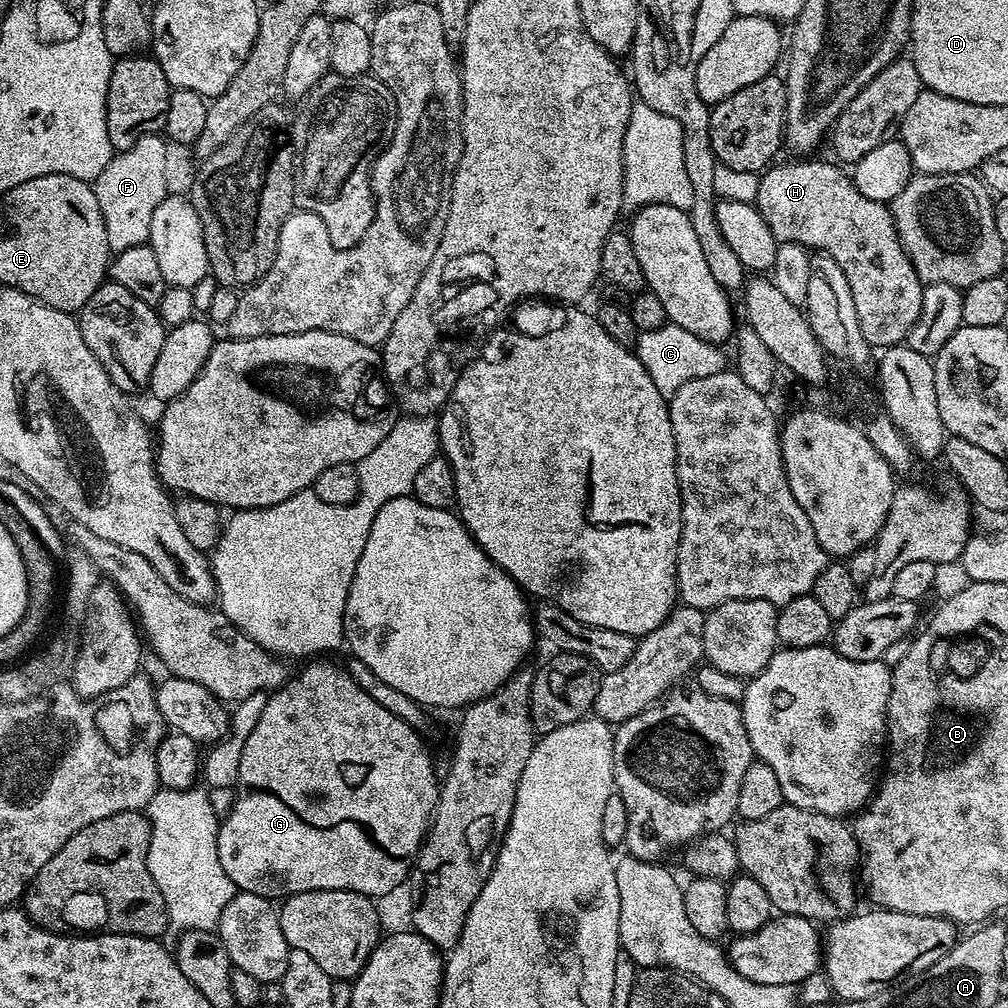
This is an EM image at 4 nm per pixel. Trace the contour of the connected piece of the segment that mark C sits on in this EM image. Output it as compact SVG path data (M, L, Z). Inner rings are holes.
M671 322L649 332L639 333L634 340L635 354L642 366L646 366L650 382L654 382L654 386L658 386L658 394L666 398L671 398L678 389L686 386L686 382L694 378L710 378L710 374L725 371L724 350L723 347L706 342L698 338L698 334L690 334L690 330L682 330L682 326Z

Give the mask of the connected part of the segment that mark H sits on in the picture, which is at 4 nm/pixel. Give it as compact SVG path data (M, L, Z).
M796 158L793 164L773 163L759 177L760 185L754 201L756 209L780 244L800 244L809 250L828 252L830 258L842 266L842 274L846 274L846 282L850 282L850 294L854 294L854 310L858 310L862 338L866 338L869 346L883 350L905 343L908 331L914 322L918 322L918 314L922 310L924 283L918 278L912 259L898 238L891 207L885 201L866 198L866 194L857 190L851 175L839 163L831 159L808 160L812 159Z

